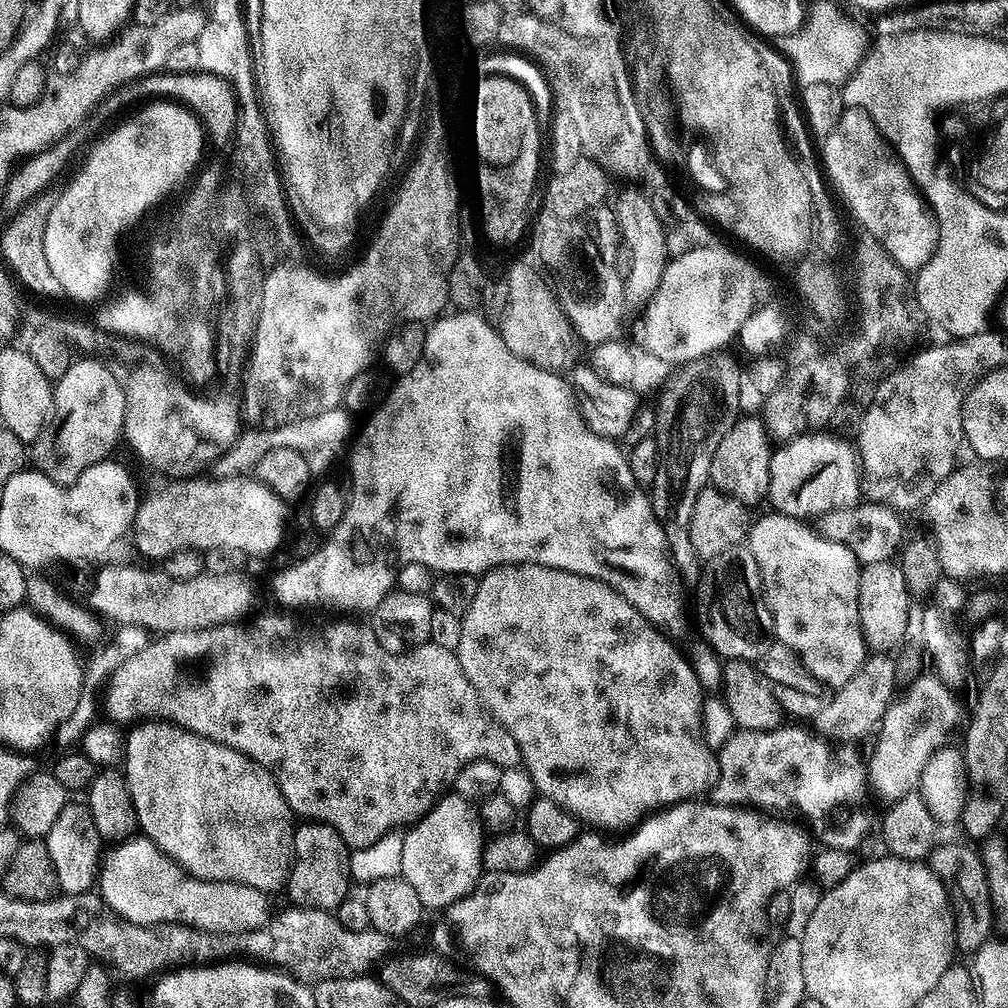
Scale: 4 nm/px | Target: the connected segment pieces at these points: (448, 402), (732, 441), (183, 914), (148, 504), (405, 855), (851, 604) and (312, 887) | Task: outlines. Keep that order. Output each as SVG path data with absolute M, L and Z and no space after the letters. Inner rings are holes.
M460 310L452 315L456 316L445 315L431 325L433 328L427 329L428 337L418 366L403 373L393 388L391 385L379 407L367 417L369 420L365 422L364 429L352 448L352 457L348 460L348 472L352 475L352 494L350 490L342 522L338 522L336 529L321 543L318 554L303 557L297 568L286 569L273 582L277 602L285 604L288 607L285 609L288 610L337 608L340 611L337 613L340 614L370 614L378 606L378 602L382 602L382 598L386 598L396 588L396 576L400 568L410 566L410 562L422 562L422 566L431 568L436 574L457 572L474 577L507 564L541 564L558 570L570 570L574 574L582 574L586 578L609 584L622 598L626 598L626 602L630 602L630 606L634 606L634 610L638 610L638 614L642 614L642 618L646 618L661 632L673 634L672 632L682 631L685 581L672 563L666 534L662 534L662 526L656 520L649 493L637 484L634 474L630 474L627 455L619 443L594 434L594 430L586 426L576 398L572 395L571 383L561 373L547 372L518 358L518 354L514 354L514 350L506 346L499 331L493 325L491 328L488 325L491 323L483 315L472 310Z
M747 416L737 420L730 434L726 434L722 442L718 442L718 450L714 450L714 462L710 462L708 479L711 487L717 488L730 499L745 506L753 506L752 504L767 497L773 449L768 448L770 437L763 421Z
M140 834L124 843L115 845L112 853L103 857L98 877L98 895L122 918L135 924L189 924L211 932L253 932L266 928L270 919L269 893L254 890L254 886L242 886L234 882L199 880L189 876L180 865L171 860L158 845Z
M251 475L189 478L168 482L161 492L139 501L134 535L136 548L156 562L178 550L209 552L215 548L242 550L245 557L268 556L280 548L288 524L289 505Z
M455 794L441 795L430 811L403 833L403 837L400 875L406 882L410 882L410 886L414 886L414 894L418 894L425 909L447 910L476 887L482 875L486 833L480 826L477 809L469 801Z
M771 514L772 516L764 516L760 521L751 525L748 533L746 546L754 554L754 562L758 562L758 570L760 571L760 587L764 590L764 601L768 604L768 609L772 615L772 627L774 636L779 643L785 644L788 648L793 648L800 661L806 666L806 670L819 680L821 684L829 689L835 690L848 680L854 677L865 667L864 656L866 657L866 649L864 640L861 638L860 623L858 622L858 578L860 577L861 565L854 558L854 554L850 554L850 550L846 550L846 546L842 546L838 542L830 542L826 538L822 538L815 527L809 526L803 520L796 520L792 516L782 516L779 514Z
M304 822L301 825L292 833L292 867L288 870L286 893L295 907L332 912L350 896L350 849L338 830L330 826L315 822Z

